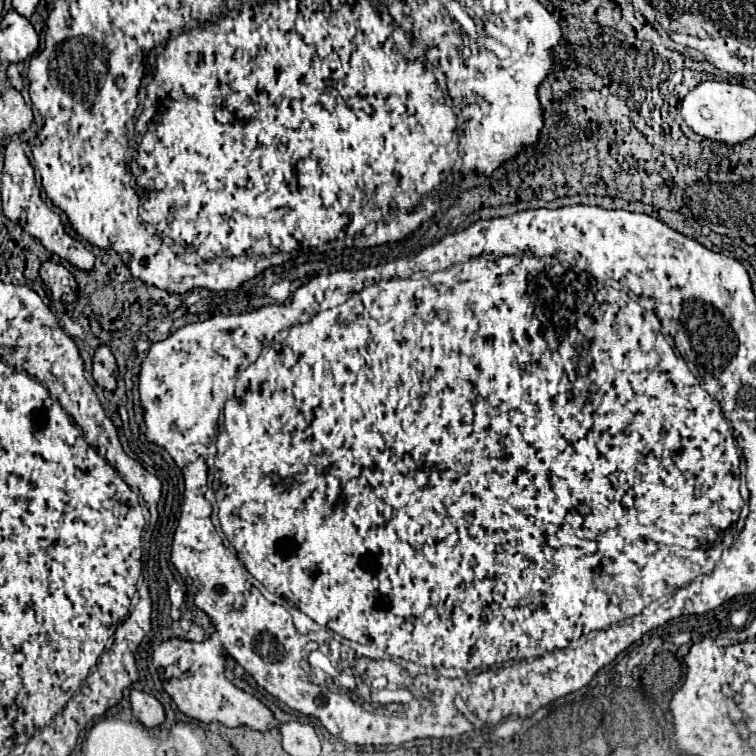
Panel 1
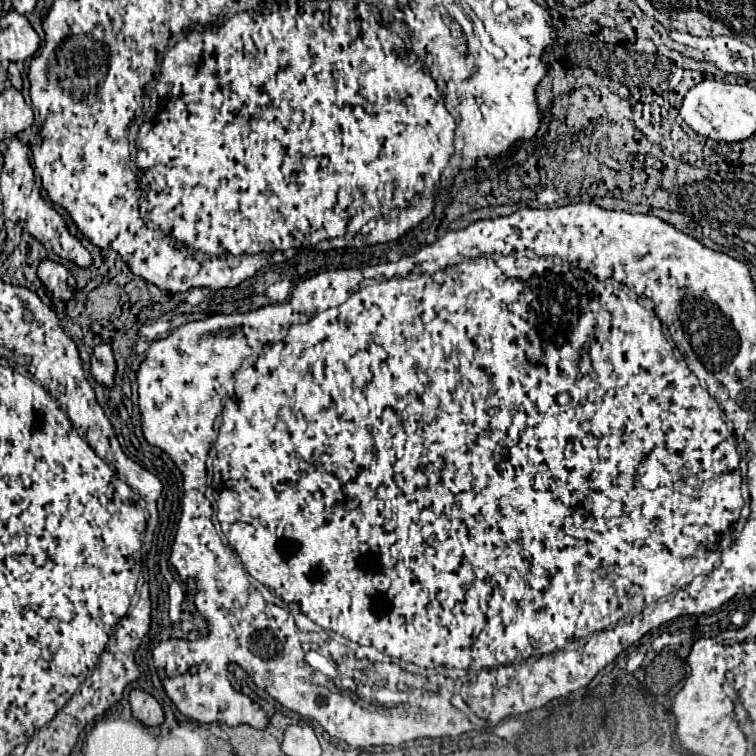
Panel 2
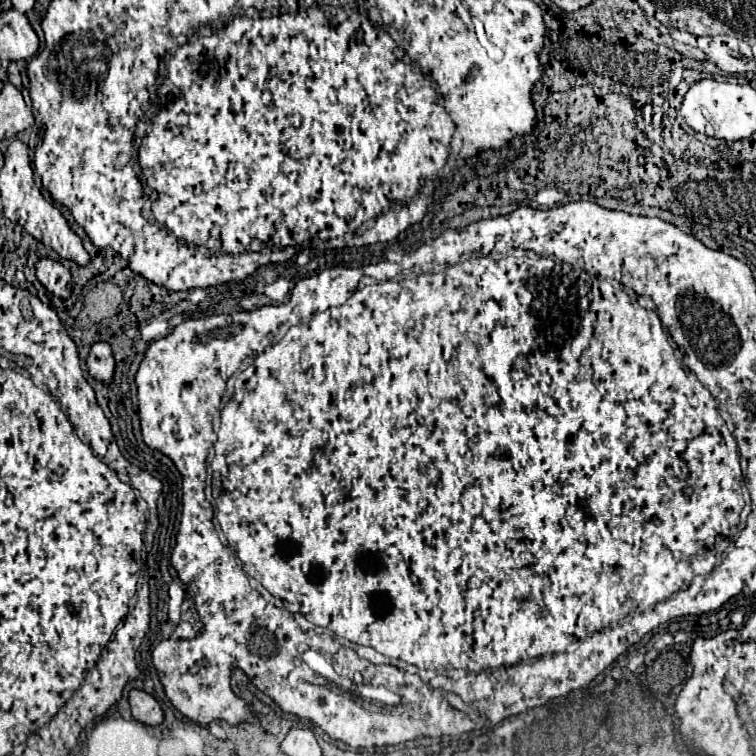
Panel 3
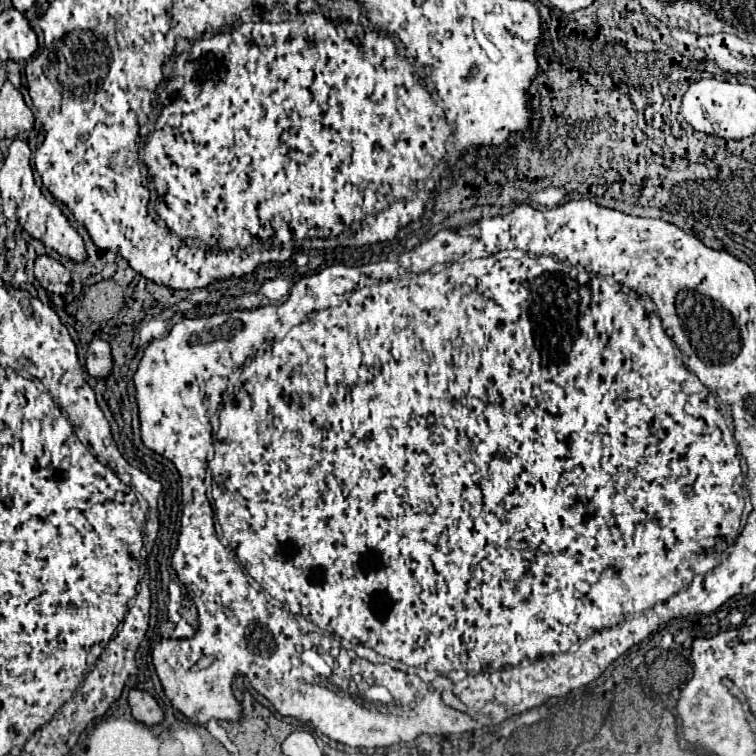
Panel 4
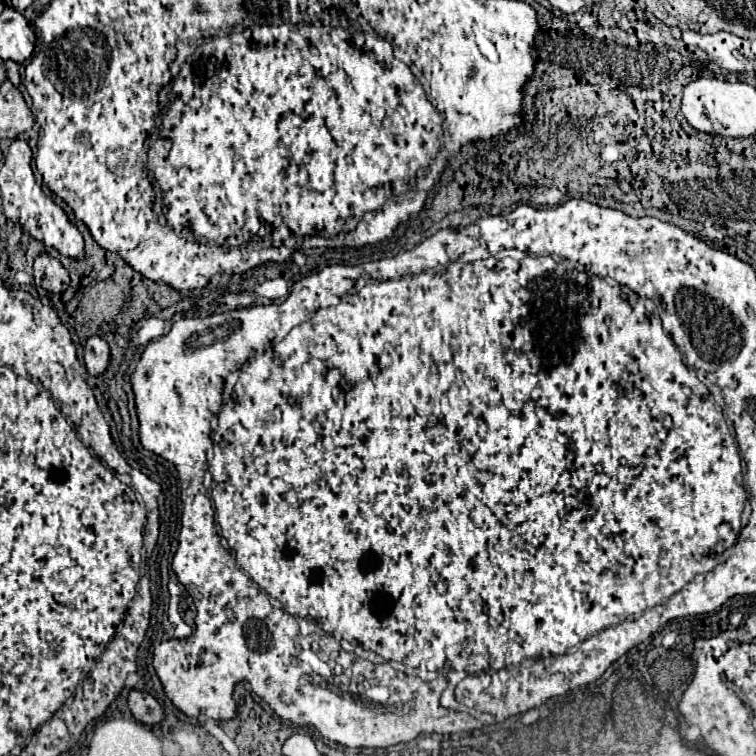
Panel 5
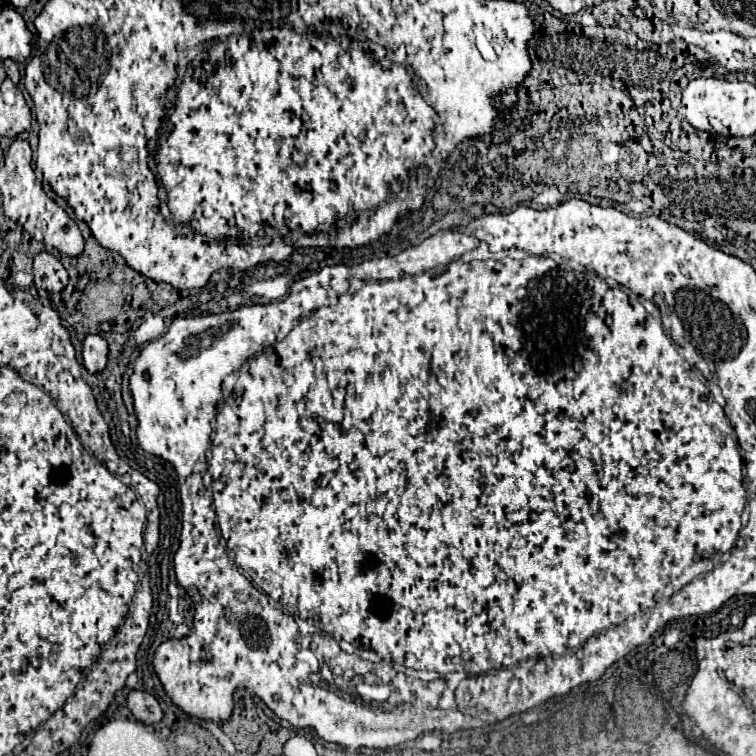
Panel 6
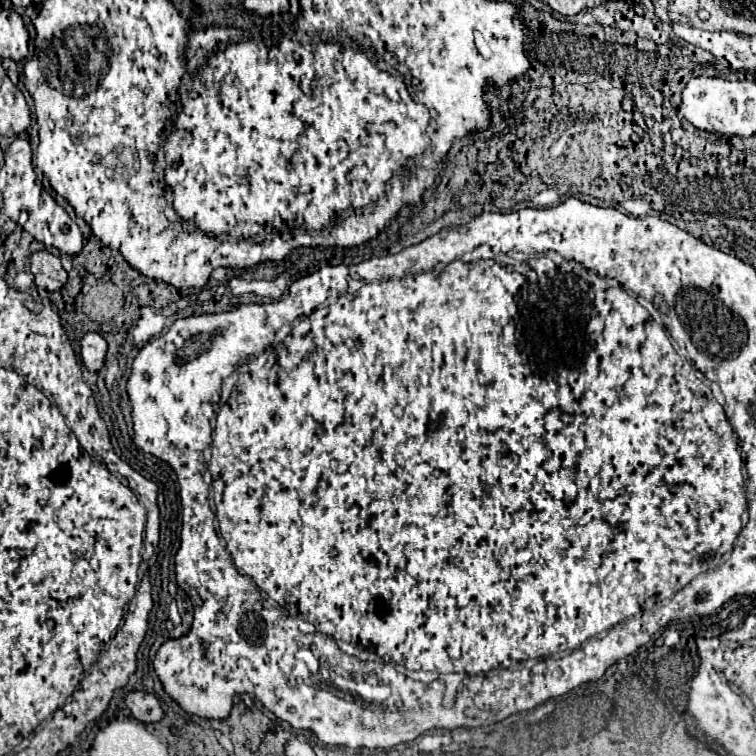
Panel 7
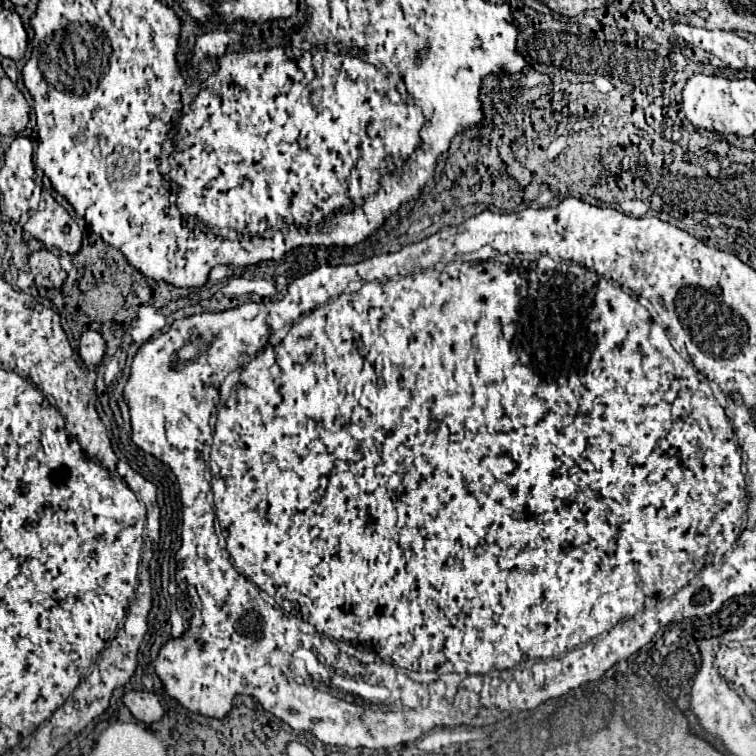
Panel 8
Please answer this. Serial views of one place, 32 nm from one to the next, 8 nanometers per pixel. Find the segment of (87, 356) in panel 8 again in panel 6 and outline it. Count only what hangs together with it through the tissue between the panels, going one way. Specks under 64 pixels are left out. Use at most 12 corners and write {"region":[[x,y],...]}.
{"region":[[102,336],[84,340],[84,366],[98,374],[108,364],[108,344]]}

